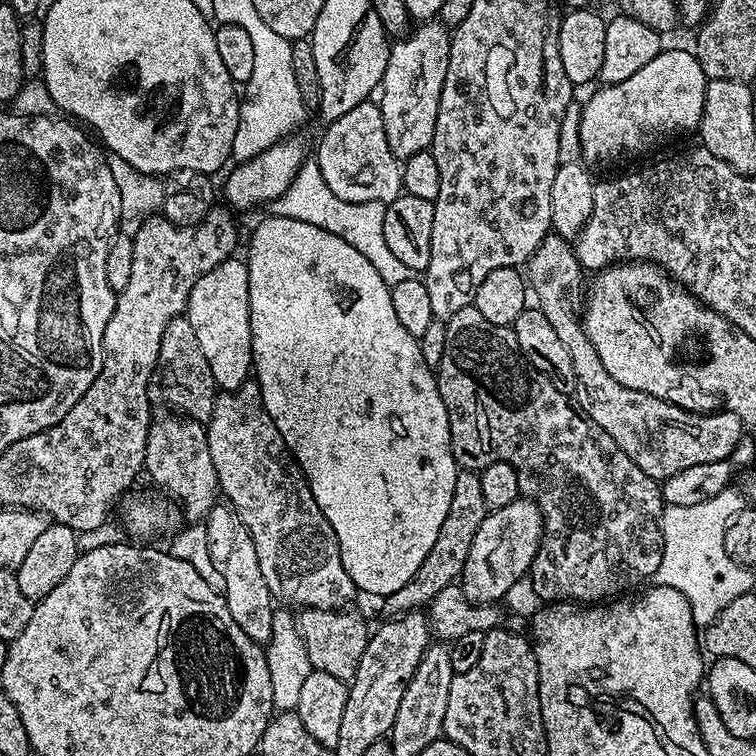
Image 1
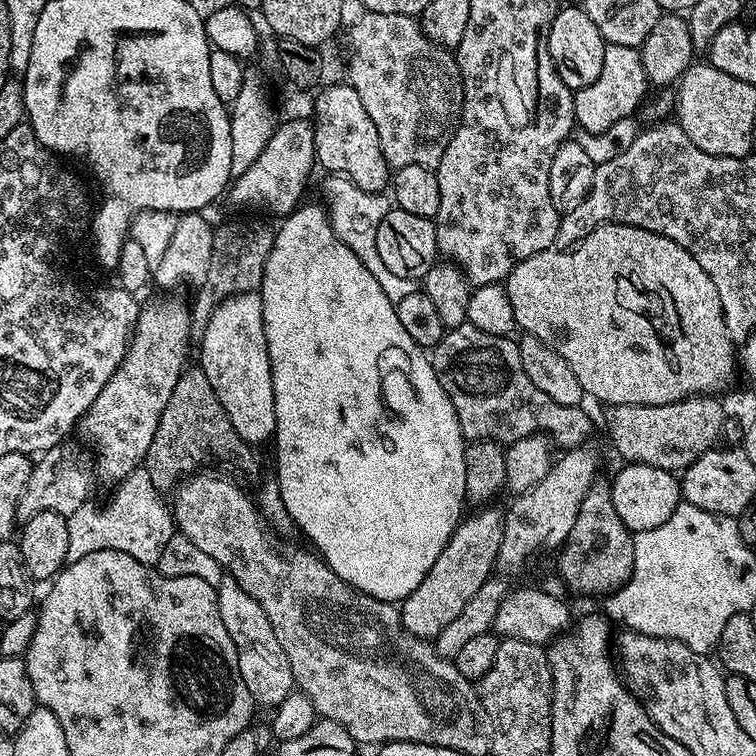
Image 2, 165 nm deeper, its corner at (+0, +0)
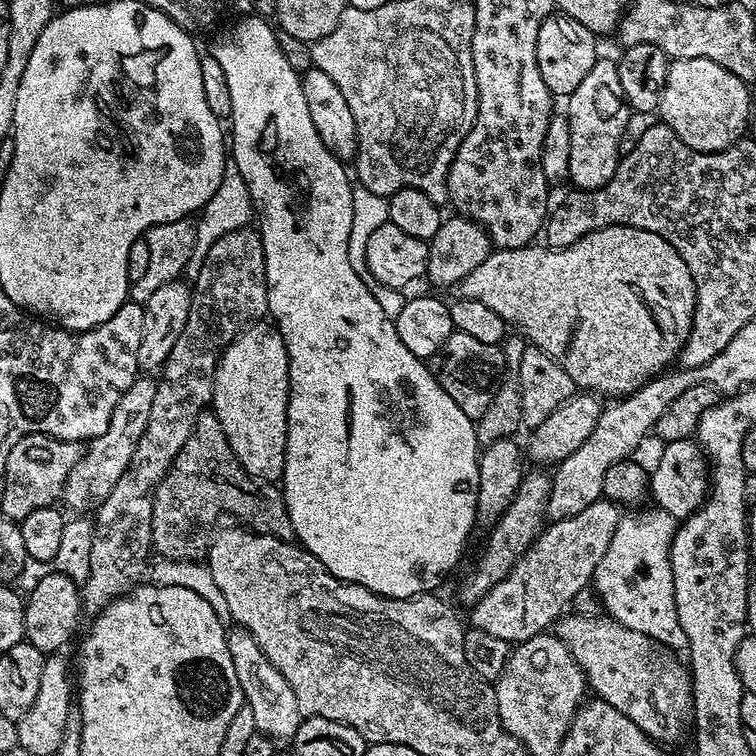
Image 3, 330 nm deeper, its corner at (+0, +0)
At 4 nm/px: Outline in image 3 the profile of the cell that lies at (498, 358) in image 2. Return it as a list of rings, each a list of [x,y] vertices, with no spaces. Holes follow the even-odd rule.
[[[453,331],[452,337],[440,347],[431,365],[439,391],[450,394],[450,398],[458,402],[464,417],[472,422],[486,414],[486,406],[490,406],[497,388],[502,383],[500,371],[503,373],[505,368],[503,351],[497,345],[478,342],[478,338],[470,338],[470,334],[458,331]]]

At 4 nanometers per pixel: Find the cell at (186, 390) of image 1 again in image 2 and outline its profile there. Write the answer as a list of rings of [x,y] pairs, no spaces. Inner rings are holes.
[[[188,366],[178,378],[166,410],[162,410],[158,430],[154,430],[154,442],[150,442],[142,467],[150,472],[154,486],[168,494],[181,480],[201,470],[219,470],[241,481],[252,480],[260,472],[252,452],[255,452],[253,445],[247,444],[238,430],[230,426],[230,418],[222,410],[222,402],[218,402],[218,394],[214,394],[214,386],[210,386],[204,371],[199,366]]]

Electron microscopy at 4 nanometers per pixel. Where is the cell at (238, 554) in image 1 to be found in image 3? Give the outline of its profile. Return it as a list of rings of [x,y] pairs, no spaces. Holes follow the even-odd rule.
[[[236,626],[233,629],[228,632],[230,658],[234,662],[234,674],[238,674],[238,686],[242,686],[244,703],[248,704],[250,711],[254,713],[254,726],[257,733],[276,742],[279,740],[291,741],[293,734],[298,730],[302,717],[298,710],[298,698],[294,698],[294,690],[290,690],[290,682],[286,682],[286,678],[282,678],[278,666],[274,666],[274,662],[270,662],[270,658],[266,658],[266,654],[262,654],[262,648],[258,646],[258,642],[254,642],[254,638],[245,628]]]

